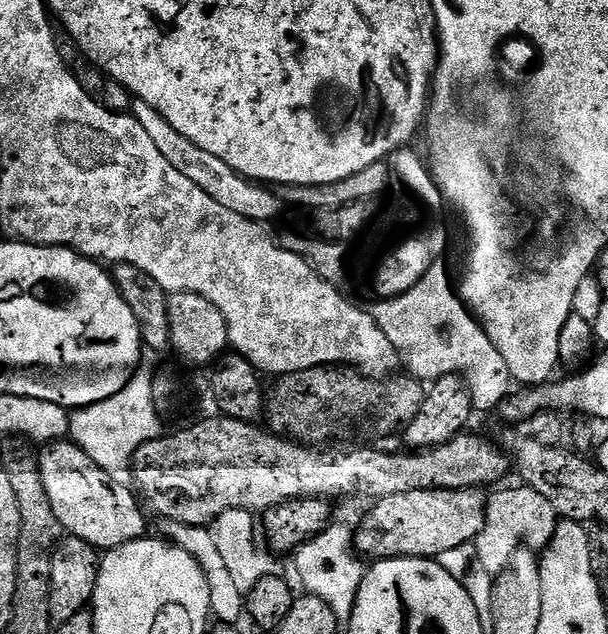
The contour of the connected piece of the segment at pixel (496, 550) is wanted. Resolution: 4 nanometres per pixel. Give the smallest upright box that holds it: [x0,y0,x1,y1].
[473,488,560,575]

